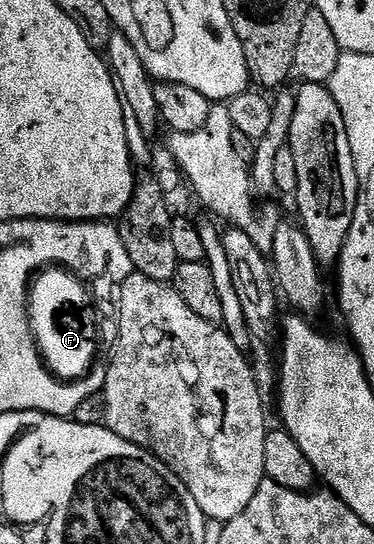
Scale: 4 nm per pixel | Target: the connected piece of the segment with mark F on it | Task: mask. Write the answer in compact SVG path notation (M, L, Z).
M37 263L30 270L30 282L24 286L24 324L28 324L28 336L34 341L39 369L45 371L48 380L57 386L73 385L76 380L88 375L96 356L96 312L92 309L92 300L84 289L84 280L72 276L66 270L50 270L50 266Z

